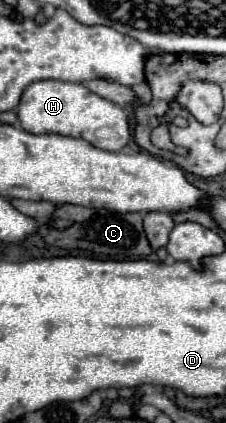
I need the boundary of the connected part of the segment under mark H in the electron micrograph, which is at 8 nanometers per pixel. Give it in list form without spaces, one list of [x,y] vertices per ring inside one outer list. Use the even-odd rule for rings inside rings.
[[[64,81],[30,83],[24,89],[18,105],[18,119],[22,123],[22,129],[28,133],[58,133],[68,137],[84,137],[86,141],[98,141],[92,145],[104,151],[120,151],[130,141],[126,111],[106,99],[100,99],[96,93],[88,91],[82,83]]]

